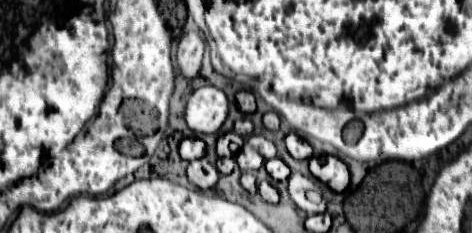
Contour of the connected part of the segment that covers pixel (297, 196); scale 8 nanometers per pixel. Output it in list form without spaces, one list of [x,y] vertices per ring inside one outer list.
[[[294,173],[288,179],[288,191],[292,201],[306,213],[324,213],[326,211],[326,201],[322,199],[320,185],[314,179],[304,177],[302,173]]]

